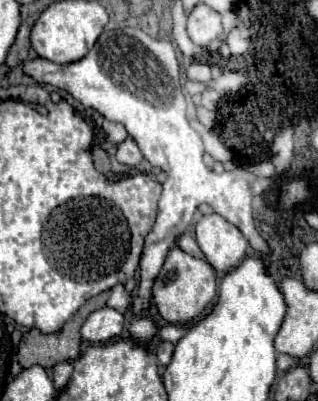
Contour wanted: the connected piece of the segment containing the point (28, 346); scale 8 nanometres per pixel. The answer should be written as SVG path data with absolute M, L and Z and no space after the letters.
M102 293L90 299L80 311L66 323L66 327L52 335L42 335L40 331L32 329L24 335L18 347L18 363L26 369L32 365L40 367L54 367L60 361L74 361L80 355L80 327L84 319L106 305L108 293Z

